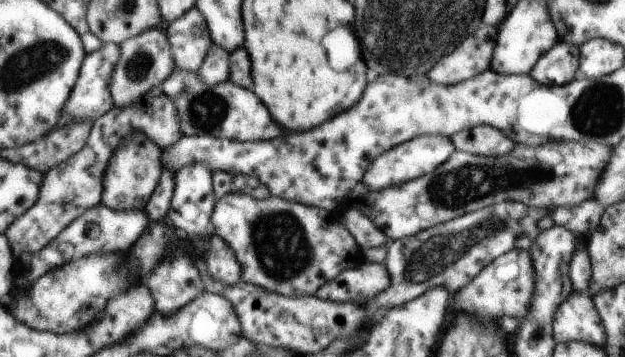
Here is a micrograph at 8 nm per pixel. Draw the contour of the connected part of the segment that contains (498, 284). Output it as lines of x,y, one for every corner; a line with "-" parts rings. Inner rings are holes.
511,250
495,259
489,267
485,267
455,297
455,309
467,311
477,317
519,317
530,308
536,290
536,271
529,250

